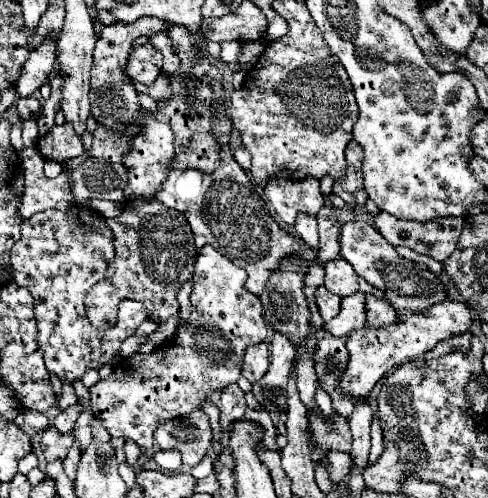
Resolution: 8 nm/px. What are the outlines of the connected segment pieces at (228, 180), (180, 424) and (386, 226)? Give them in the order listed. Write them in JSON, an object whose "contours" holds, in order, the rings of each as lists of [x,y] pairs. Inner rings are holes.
{"contours":[[[[224,144],[220,150],[220,168],[216,168],[212,174],[202,174],[196,170],[172,170],[168,180],[160,186],[160,200],[186,216],[194,234],[196,250],[210,244],[236,266],[244,268],[248,272],[246,290],[256,296],[262,294],[268,276],[278,268],[280,260],[300,252],[298,240],[274,222],[264,198],[234,160],[228,144]]],[[[196,410],[196,412],[190,412],[188,416],[182,416],[180,420],[166,420],[164,424],[160,424],[160,428],[156,428],[156,432],[154,432],[154,446],[152,448],[142,450],[132,440],[126,440],[124,452],[126,452],[126,462],[134,470],[138,470],[138,456],[140,454],[148,456],[148,462],[144,464],[144,468],[148,468],[148,470],[160,470],[160,466],[152,460],[152,454],[156,454],[158,450],[172,450],[172,448],[176,448],[182,454],[182,468],[176,470],[176,472],[188,472],[192,466],[196,466],[206,456],[206,452],[208,452],[210,446],[212,446],[212,428],[210,428],[208,416],[202,410]]],[[[380,212],[380,214],[374,218],[374,224],[376,224],[376,230],[378,230],[392,246],[408,246],[408,248],[412,248],[416,254],[424,254],[424,256],[430,256],[430,258],[434,258],[434,260],[438,260],[438,262],[444,262],[444,260],[456,250],[456,242],[458,242],[458,238],[460,238],[464,218],[446,216],[446,218],[440,218],[440,220],[428,220],[426,224],[420,224],[420,222],[396,220],[396,218],[390,216],[388,212]]]]}

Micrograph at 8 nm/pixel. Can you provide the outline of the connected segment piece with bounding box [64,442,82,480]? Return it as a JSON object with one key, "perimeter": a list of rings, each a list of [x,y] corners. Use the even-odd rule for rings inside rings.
{"perimeter":[[[72,444],[72,448],[70,448],[70,452],[68,452],[68,458],[66,458],[66,462],[64,462],[64,470],[66,470],[66,474],[68,474],[68,478],[70,480],[74,480],[74,476],[76,476],[76,466],[78,466],[78,460],[80,460],[80,454],[82,454],[82,450],[80,450],[80,444]]]}

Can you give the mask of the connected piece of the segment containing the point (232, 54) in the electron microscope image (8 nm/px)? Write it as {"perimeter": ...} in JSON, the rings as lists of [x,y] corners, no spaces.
{"perimeter":[[[222,42],[220,44],[220,62],[236,62],[240,56],[238,42]]]}

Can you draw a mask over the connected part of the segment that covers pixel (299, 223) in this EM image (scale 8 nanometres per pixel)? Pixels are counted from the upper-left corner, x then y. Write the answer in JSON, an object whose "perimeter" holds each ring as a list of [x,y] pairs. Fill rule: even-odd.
{"perimeter":[[[308,214],[298,216],[294,228],[296,228],[298,238],[304,240],[306,246],[310,246],[312,250],[318,250],[318,224],[314,216],[308,216]]]}

